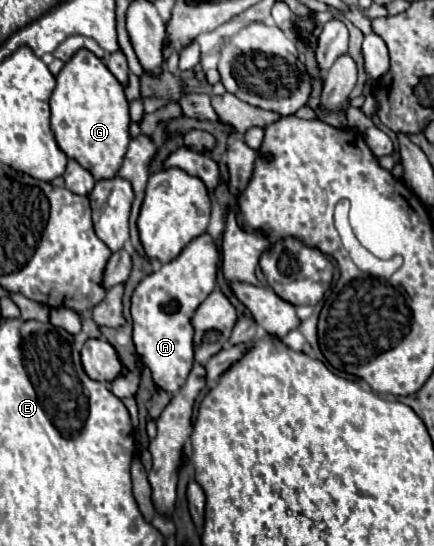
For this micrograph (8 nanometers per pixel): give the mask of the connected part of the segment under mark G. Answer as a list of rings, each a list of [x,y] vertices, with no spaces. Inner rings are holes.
[[[77,50],[69,62],[65,62],[63,70],[57,76],[57,86],[51,96],[51,130],[55,134],[55,140],[59,148],[69,156],[75,158],[81,166],[85,166],[95,180],[101,178],[113,178],[117,174],[125,150],[129,146],[129,104],[125,98],[125,90],[121,82],[109,72],[105,62],[97,58],[91,50]]]

